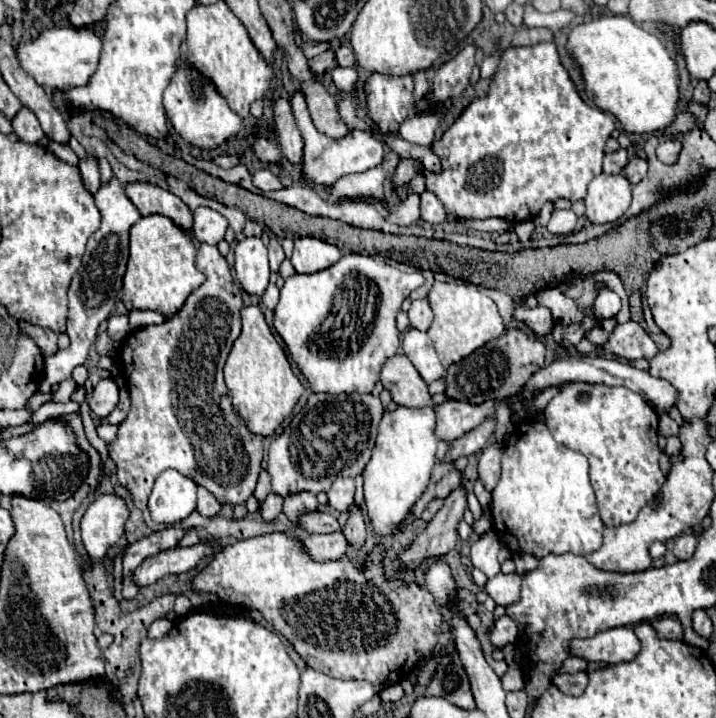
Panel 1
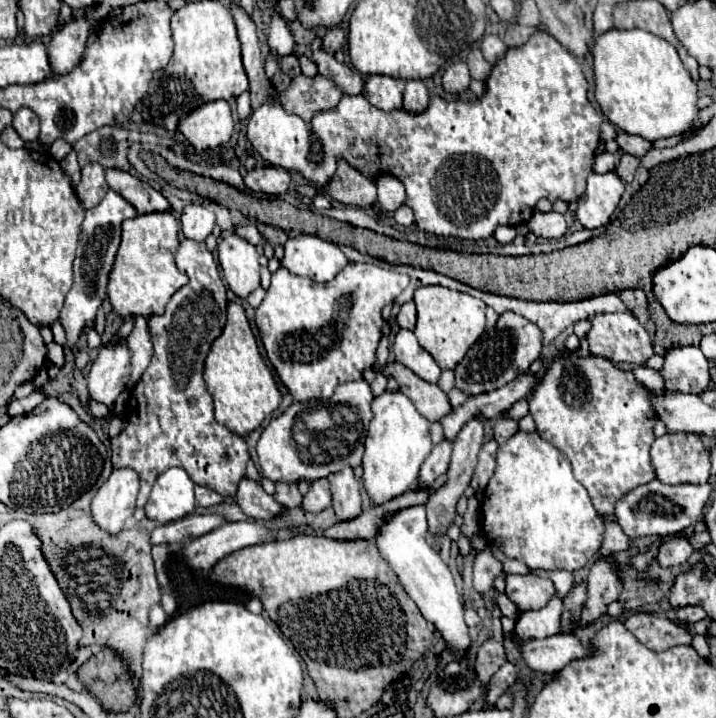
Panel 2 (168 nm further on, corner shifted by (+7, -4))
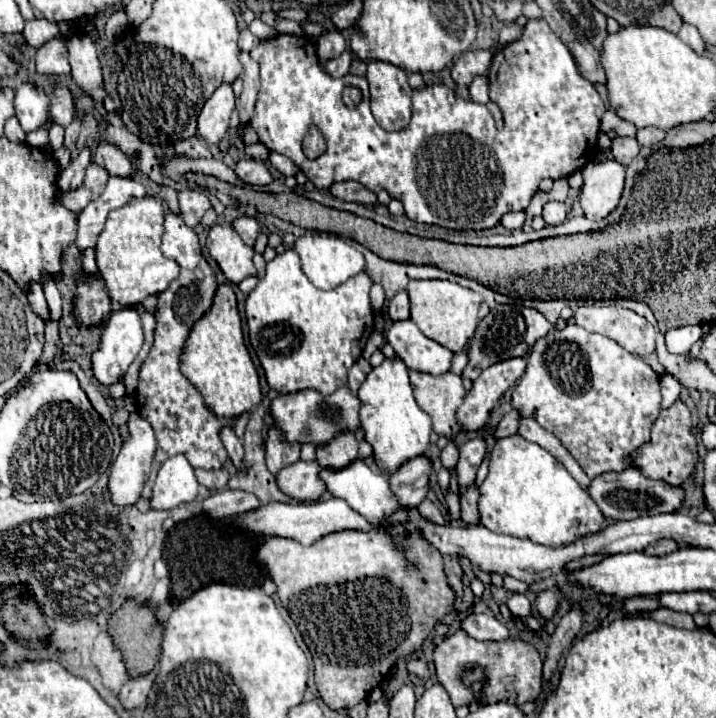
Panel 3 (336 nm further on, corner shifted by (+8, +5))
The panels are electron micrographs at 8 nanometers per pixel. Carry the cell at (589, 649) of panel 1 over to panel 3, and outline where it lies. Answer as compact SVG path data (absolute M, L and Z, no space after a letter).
M468 614L460 626L474 640L506 640L510 636L508 628L492 614Z

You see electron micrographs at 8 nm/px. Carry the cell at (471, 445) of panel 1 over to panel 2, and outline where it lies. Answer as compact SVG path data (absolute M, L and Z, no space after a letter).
M443 439L439 445L433 447L431 455L421 465L421 475L419 475L421 487L431 487L439 475L447 473L449 461L451 461L451 451L453 451L453 443L447 439Z

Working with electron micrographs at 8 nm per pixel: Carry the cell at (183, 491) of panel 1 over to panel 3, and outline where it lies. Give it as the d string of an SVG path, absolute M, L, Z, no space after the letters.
M178 454L168 458L160 466L150 504L156 510L166 510L192 502L196 494L198 494L198 480L194 476L194 468L182 454Z

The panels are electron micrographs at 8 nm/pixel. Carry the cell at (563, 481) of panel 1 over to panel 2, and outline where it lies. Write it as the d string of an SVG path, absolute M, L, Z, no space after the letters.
M517 431L507 443L499 445L497 467L483 497L483 533L489 545L499 547L507 557L519 559L531 569L577 571L597 555L603 539L603 523L593 509L587 489L573 477L571 461L549 445L537 431Z

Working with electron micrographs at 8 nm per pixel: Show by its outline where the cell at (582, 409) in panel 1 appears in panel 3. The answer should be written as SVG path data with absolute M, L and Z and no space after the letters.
M566 324L562 330L552 328L548 336L540 338L532 346L526 362L526 372L512 392L512 408L516 408L522 416L534 418L542 428L552 432L590 478L630 468L632 462L626 460L626 456L650 440L650 428L660 412L660 376L652 370L652 366L640 356L626 352L614 340L588 332L576 324Z

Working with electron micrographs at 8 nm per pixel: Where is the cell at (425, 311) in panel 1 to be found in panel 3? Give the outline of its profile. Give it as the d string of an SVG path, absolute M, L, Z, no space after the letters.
M398 292L398 294L388 302L388 316L390 316L392 322L396 322L396 320L408 320L408 318L410 318L408 292Z

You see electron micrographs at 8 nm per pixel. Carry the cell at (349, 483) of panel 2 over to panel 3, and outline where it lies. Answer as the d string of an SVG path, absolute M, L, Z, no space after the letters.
M342 432L334 436L328 444L320 444L316 448L316 460L320 466L344 468L358 456L358 440L354 432Z

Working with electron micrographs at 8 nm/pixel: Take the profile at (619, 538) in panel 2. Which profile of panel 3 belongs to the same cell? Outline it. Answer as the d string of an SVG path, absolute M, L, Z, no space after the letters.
M522 416L522 420L520 420L520 430L518 430L518 432L520 432L522 438L526 438L526 440L530 440L530 442L536 442L536 444L540 444L544 450L552 452L552 456L556 456L556 460L560 460L560 462L564 464L564 468L580 482L580 486L582 486L582 488L588 488L588 484L590 484L588 476L586 476L584 470L578 466L578 462L574 460L574 456L560 444L560 440L556 440L556 436L552 436L548 430L540 428L540 424L536 424L536 420L526 418L526 416Z

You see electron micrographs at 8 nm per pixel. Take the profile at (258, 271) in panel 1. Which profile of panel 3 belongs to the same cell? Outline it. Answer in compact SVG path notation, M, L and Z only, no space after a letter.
M214 224L208 230L206 248L210 258L220 266L224 276L238 284L246 276L256 274L256 268L252 264L254 250L242 242L242 238L228 226L228 224Z

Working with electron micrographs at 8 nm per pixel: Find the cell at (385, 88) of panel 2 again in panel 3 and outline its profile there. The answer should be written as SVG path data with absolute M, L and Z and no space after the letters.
M372 60L368 62L366 78L370 84L372 114L376 122L388 132L404 130L412 116L412 88L406 72L390 62Z

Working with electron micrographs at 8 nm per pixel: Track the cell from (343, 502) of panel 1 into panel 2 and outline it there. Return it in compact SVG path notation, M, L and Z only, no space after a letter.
M319 479L309 487L309 493L303 497L303 505L305 511L309 513L319 513L327 507L331 507L331 489L329 489L329 481L327 479Z

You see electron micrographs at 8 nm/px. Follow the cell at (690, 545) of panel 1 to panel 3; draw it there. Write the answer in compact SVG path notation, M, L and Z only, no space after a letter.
M658 540L656 544L650 544L648 548L644 548L644 554L648 556L666 556L668 552L674 552L678 548L678 544L674 540Z

